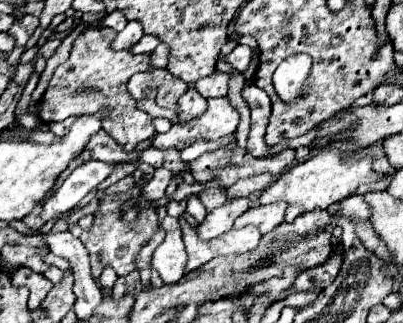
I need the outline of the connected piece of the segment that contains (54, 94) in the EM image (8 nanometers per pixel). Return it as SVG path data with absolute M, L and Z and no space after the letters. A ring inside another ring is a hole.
M93 27L77 37L77 41L72 47L71 56L54 71L49 87L47 87L37 109L39 109L39 117L43 121L63 121L71 115L77 117L83 113L95 113L103 107L111 107L115 113L111 113L111 117L107 117L103 121L103 129L119 145L123 145L129 151L137 143L149 139L155 133L153 117L137 107L135 99L129 95L129 91L125 87L133 73L151 69L149 55L131 55L129 51L113 51L109 43L115 37L115 31L107 29L107 27L101 27L101 31L97 27ZM81 87L93 87L99 91L99 95L97 97L87 97L87 95L73 97L73 91L81 89Z

